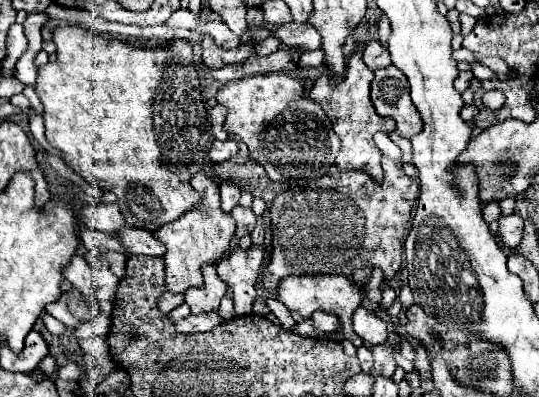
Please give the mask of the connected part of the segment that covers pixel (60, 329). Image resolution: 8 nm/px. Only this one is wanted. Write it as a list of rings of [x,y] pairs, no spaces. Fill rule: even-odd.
[[[48,312],[42,316],[42,320],[44,320],[46,330],[48,330],[48,332],[52,332],[52,334],[56,334],[56,336],[62,336],[62,334],[66,332],[66,326],[64,326],[60,320],[56,320],[54,316],[50,316]]]

